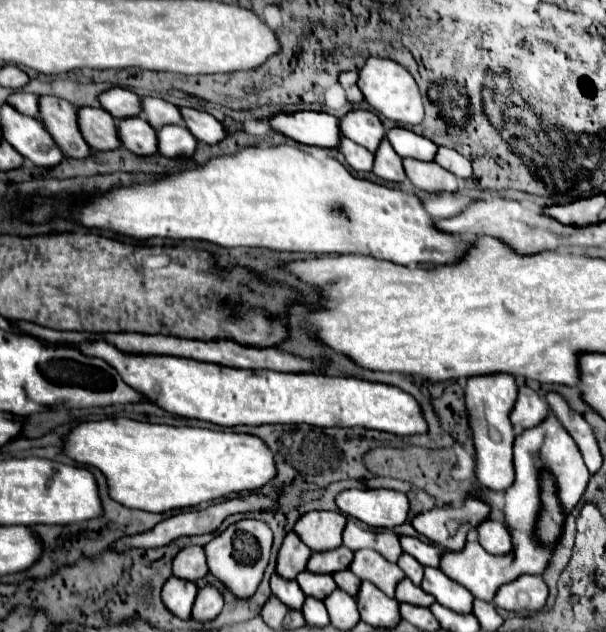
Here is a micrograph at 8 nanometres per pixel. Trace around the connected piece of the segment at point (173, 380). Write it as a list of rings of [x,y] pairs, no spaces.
[[[82,342],[76,346],[94,358],[102,358],[118,370],[122,380],[158,408],[218,426],[262,424],[310,424],[310,426],[362,426],[398,436],[424,434],[428,430],[418,402],[400,388],[358,378],[332,378],[318,374],[284,374],[274,370],[242,370],[186,358],[142,358],[122,354],[108,342]]]

